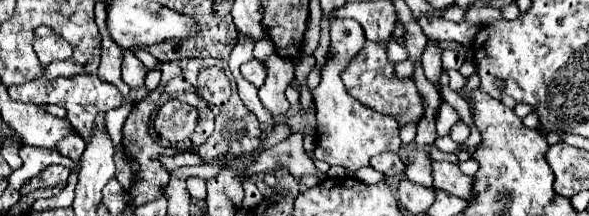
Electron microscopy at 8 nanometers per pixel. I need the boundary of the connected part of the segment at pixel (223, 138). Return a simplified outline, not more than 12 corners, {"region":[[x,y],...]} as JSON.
{"region":[[232,97],[210,105],[216,129],[196,155],[230,161],[260,147],[260,123]]}

